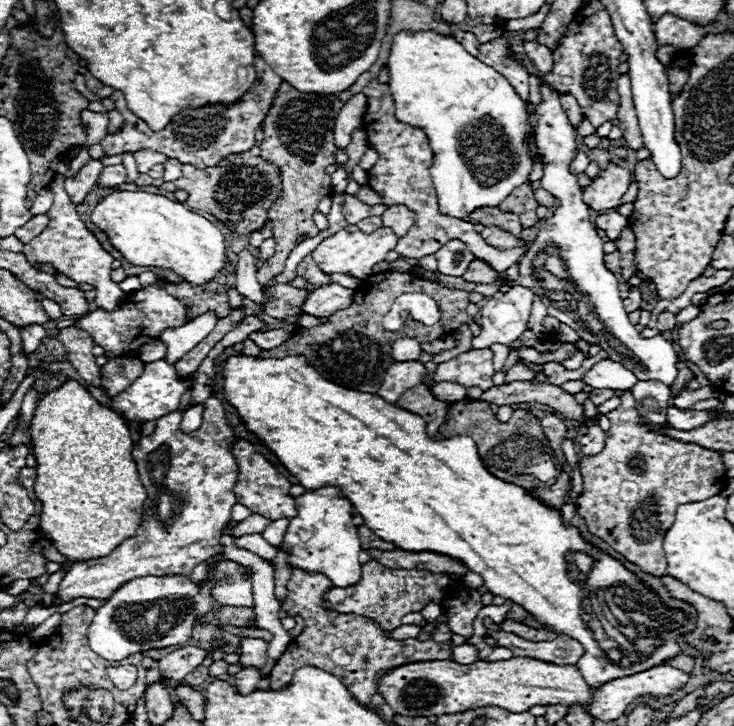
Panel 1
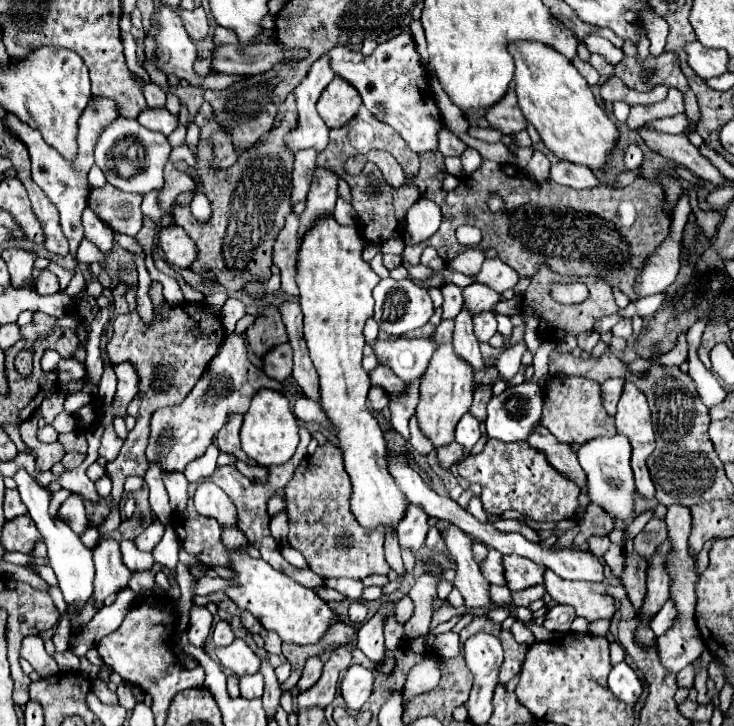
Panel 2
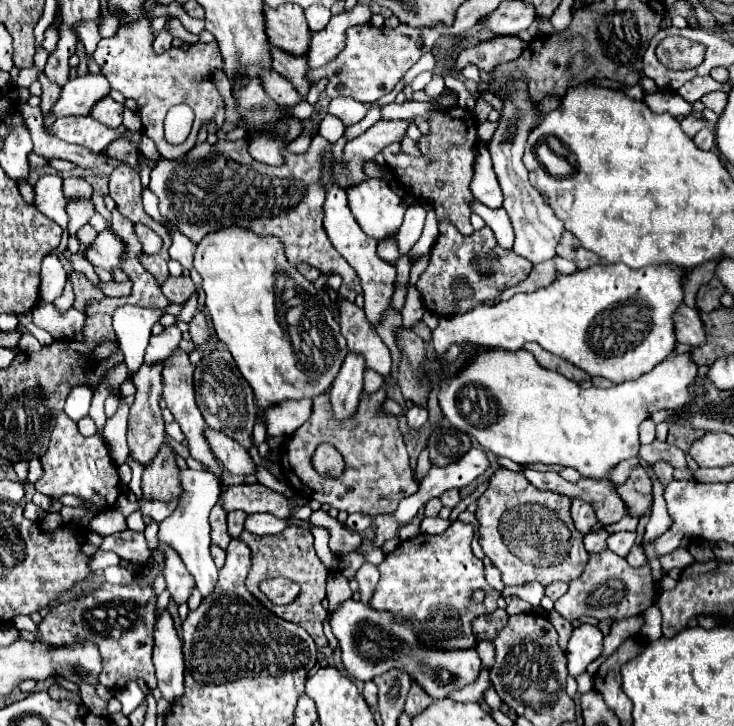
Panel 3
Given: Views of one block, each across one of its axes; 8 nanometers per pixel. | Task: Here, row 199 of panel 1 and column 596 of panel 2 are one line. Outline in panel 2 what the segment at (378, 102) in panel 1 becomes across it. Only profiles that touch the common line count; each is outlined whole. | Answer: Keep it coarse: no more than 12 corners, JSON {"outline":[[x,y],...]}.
{"outline":[[556,374],[540,424],[580,446],[616,436],[598,382]]}

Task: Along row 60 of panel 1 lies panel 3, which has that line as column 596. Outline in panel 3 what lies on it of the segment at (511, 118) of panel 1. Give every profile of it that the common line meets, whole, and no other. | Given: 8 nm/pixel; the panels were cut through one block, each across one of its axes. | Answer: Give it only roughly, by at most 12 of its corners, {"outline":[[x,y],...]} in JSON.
{"outline":[[488,350],[438,402],[484,450],[608,480],[654,406],[682,408],[688,354],[582,388]]}

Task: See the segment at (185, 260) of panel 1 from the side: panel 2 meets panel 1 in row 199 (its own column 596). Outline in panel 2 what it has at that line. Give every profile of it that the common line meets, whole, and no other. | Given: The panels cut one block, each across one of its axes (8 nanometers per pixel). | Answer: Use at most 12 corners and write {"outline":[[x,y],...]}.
{"outline":[[512,42],[518,106],[560,160],[604,168],[618,138],[556,48]]}

